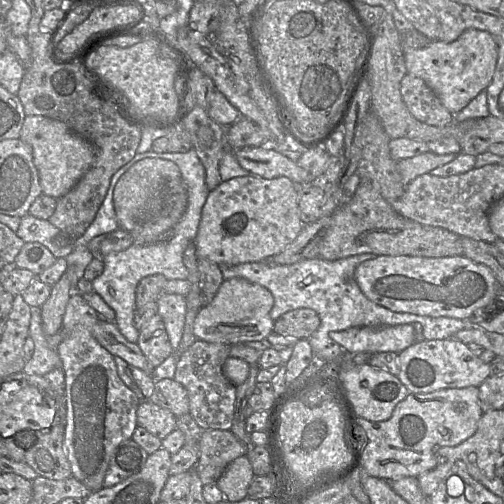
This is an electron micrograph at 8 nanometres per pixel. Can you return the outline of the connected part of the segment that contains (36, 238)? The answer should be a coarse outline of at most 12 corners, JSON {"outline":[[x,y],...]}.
{"outline":[[26,214],[16,235],[25,243],[38,242],[58,258],[74,249],[74,240],[57,246],[61,231],[48,220]]}

